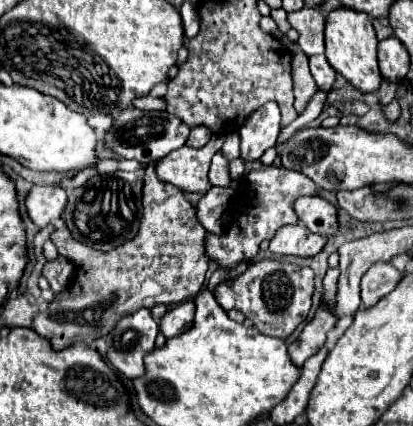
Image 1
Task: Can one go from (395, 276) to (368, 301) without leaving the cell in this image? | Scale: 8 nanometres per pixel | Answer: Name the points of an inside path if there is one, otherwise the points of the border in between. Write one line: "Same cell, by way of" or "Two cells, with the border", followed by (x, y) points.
Same cell, by way of (383, 290)

